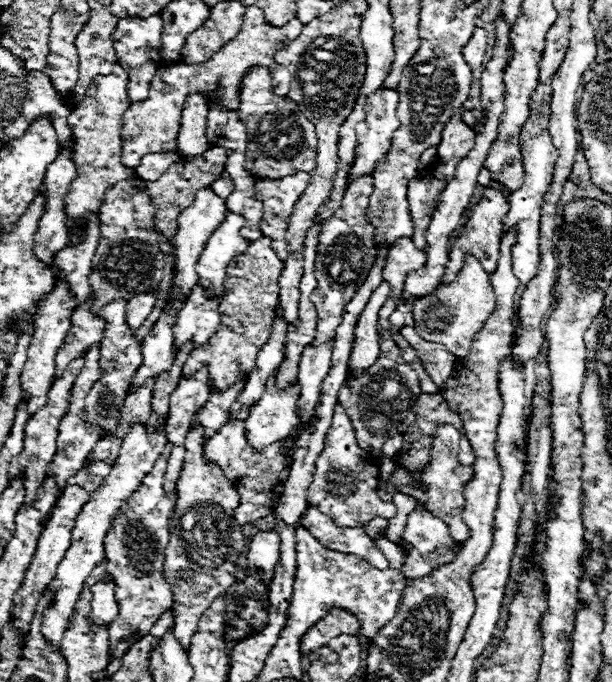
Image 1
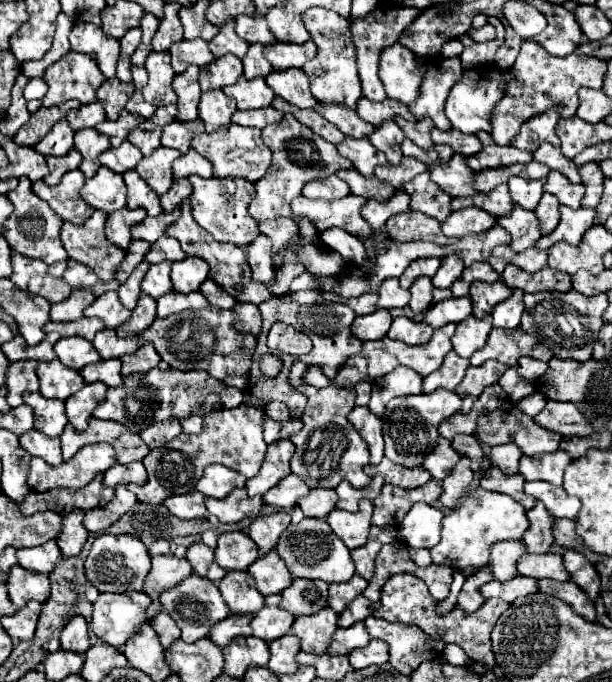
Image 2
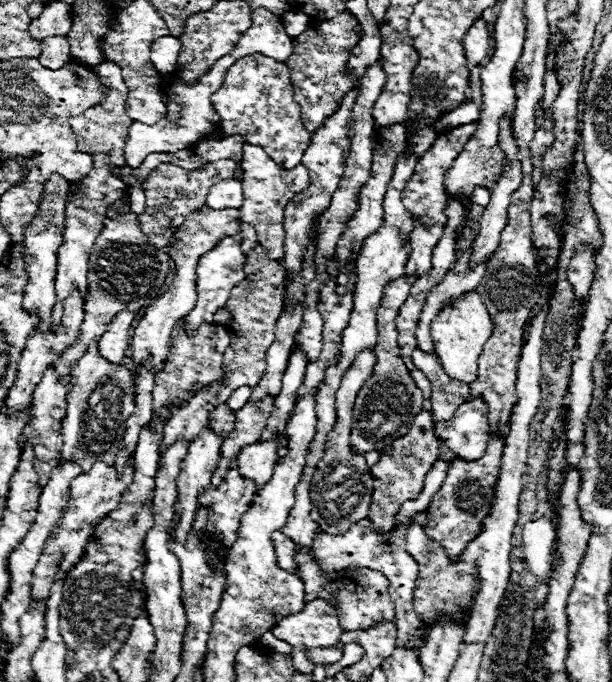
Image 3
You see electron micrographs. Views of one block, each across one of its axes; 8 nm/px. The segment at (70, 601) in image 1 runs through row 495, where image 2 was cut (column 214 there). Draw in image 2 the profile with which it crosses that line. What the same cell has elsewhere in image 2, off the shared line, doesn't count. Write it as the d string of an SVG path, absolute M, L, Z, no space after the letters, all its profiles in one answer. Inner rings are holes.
M222 90L216 92L204 92L198 104L198 112L200 112L200 120L206 124L206 132L214 132L218 128L230 126L230 118L236 112L236 104L232 104L232 100L228 100L228 96L224 96Z

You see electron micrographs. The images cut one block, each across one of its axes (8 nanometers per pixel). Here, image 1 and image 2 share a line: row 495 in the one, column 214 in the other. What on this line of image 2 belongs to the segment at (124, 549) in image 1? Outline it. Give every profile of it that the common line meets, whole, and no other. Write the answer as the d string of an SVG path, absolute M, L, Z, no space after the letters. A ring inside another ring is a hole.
M234 124L228 128L220 128L220 132L212 132L212 134L204 132L204 136L196 136L196 140L192 140L190 146L214 164L216 178L238 176L238 178L256 182L266 174L270 166L270 158L272 158L272 152L270 148L264 146L262 132L258 128L242 128Z

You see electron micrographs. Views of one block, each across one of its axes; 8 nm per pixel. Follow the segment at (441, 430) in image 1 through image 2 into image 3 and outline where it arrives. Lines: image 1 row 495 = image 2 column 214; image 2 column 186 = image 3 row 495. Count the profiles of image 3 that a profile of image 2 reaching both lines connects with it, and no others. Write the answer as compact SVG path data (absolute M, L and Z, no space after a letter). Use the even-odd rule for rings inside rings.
M494 434L488 442L486 454L482 458L472 460L472 462L462 462L462 458L450 460L446 480L432 498L432 504L428 510L426 534L432 540L440 542L452 560L456 560L460 556L460 552L464 550L464 546L480 534L482 522L490 514L490 504L492 504L492 496L494 496L492 488L498 480L500 458L502 458L502 442Z

